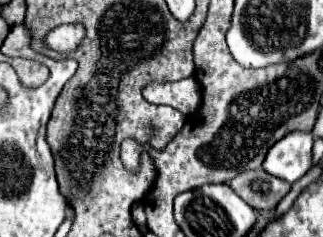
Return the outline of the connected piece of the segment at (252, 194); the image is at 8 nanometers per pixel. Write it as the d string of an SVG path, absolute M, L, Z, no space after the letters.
M248 170L238 174L230 186L256 210L274 210L278 202L290 192L290 184L282 182L264 170Z

